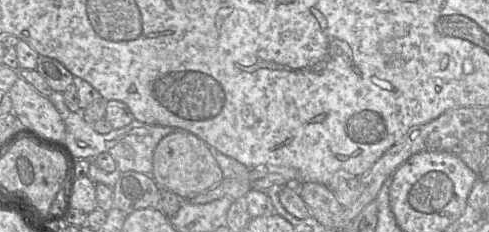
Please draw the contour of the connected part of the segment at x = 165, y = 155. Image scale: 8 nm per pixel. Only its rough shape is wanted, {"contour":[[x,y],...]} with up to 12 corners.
{"contour":[[182,129],[157,144],[151,176],[180,199],[223,179],[205,142]]}

